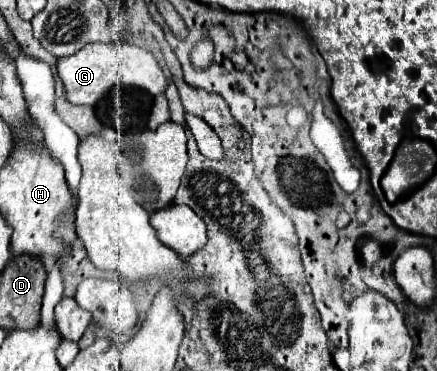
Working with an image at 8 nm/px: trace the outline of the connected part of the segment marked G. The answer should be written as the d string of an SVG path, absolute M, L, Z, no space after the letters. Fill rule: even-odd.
M126 42L86 44L76 54L58 58L56 70L58 70L58 78L64 84L66 100L70 100L70 104L96 104L116 82L142 88L142 90L150 92L152 96L164 94L164 90L168 86L166 76L162 74L154 56L148 50L126 44Z

